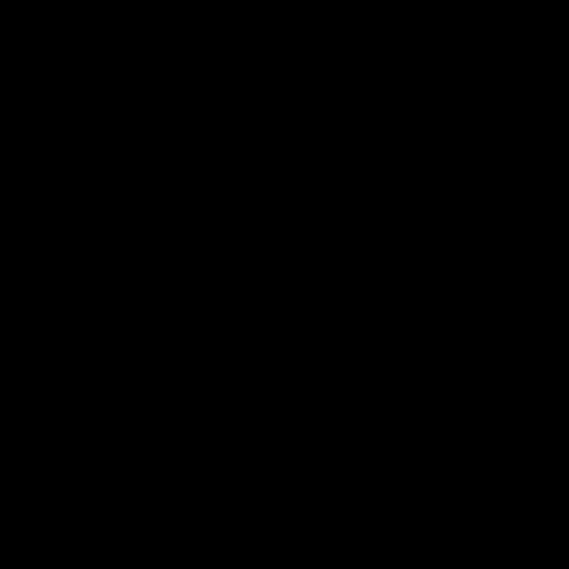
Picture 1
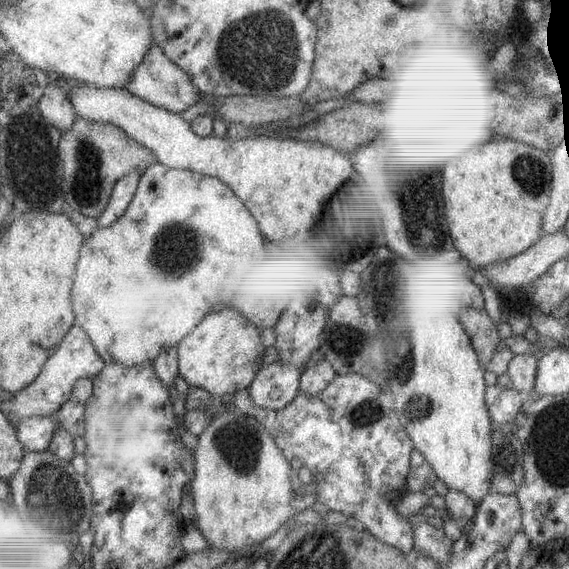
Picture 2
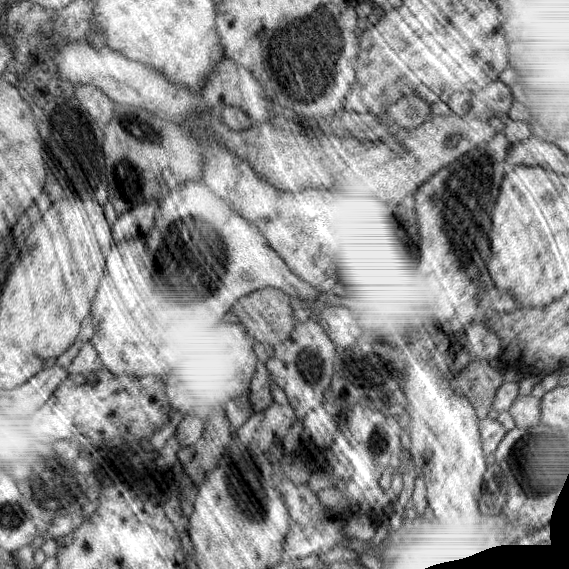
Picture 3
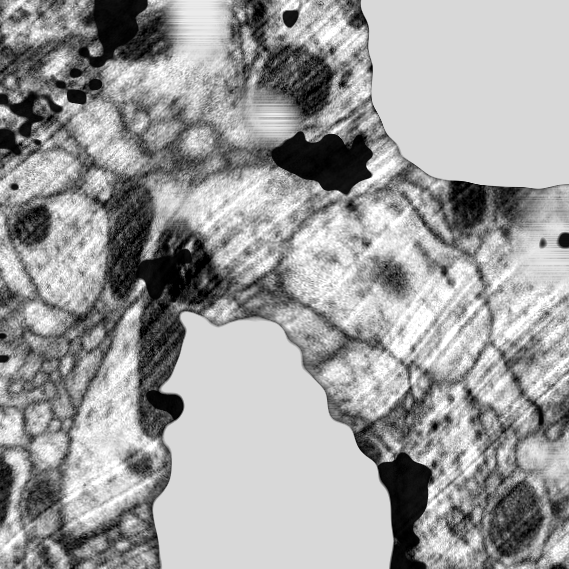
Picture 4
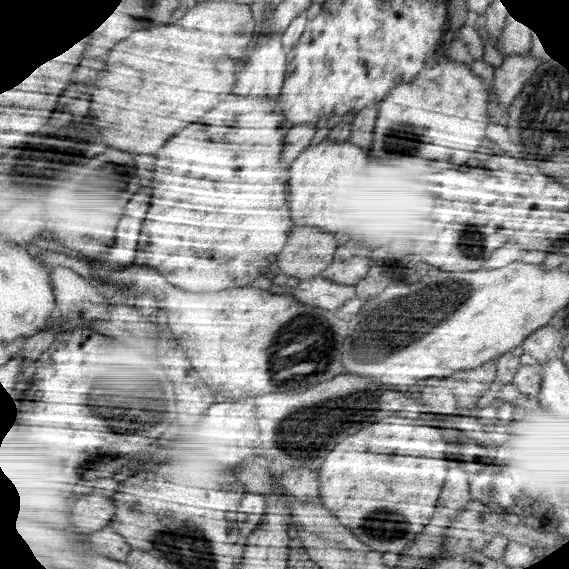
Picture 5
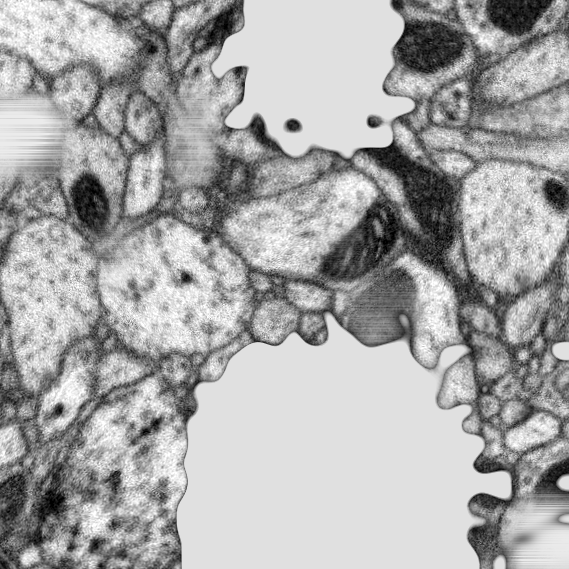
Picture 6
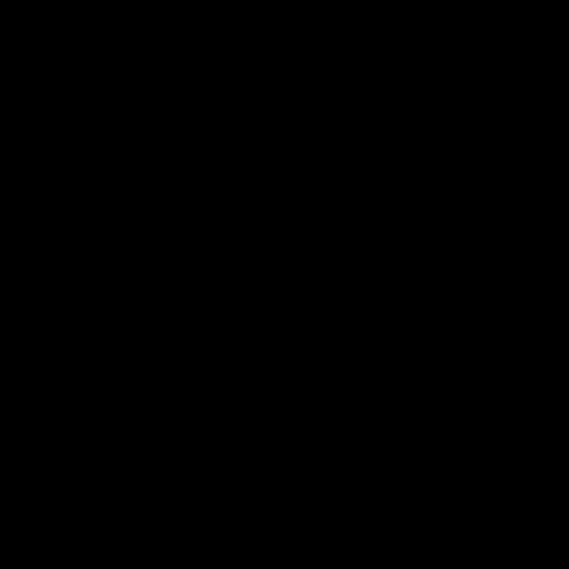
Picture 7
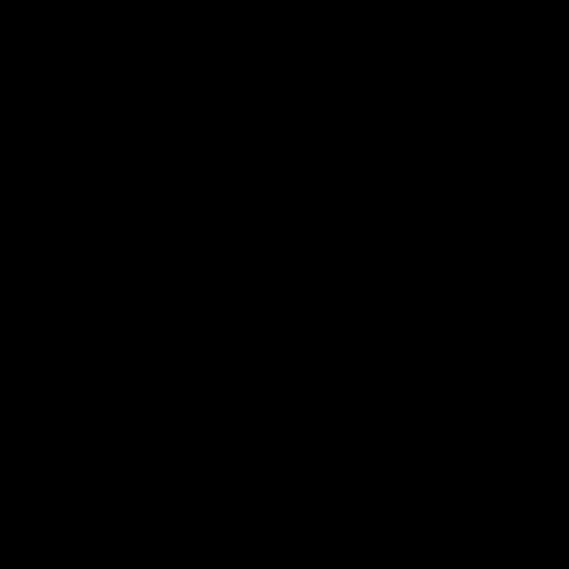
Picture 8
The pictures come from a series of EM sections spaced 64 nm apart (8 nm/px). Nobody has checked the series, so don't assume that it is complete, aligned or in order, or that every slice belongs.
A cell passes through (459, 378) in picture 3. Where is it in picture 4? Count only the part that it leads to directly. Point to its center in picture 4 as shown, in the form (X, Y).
(86, 366)

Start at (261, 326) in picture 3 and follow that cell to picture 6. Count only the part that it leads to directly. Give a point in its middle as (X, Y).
(274, 323)

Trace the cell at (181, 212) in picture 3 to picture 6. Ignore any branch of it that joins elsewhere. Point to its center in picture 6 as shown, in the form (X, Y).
(183, 291)

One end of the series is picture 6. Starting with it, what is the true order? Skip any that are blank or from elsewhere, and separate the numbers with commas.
6, 5, 4, 2, 3

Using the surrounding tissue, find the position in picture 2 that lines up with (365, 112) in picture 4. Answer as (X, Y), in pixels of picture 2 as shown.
(179, 81)

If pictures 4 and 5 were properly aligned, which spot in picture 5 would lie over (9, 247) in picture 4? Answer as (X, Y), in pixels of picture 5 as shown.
(425, 528)

